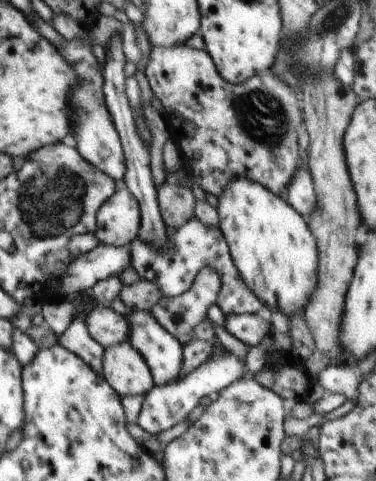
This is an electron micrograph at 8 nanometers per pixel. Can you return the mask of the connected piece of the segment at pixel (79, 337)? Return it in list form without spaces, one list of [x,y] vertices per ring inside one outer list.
[[[92,305],[80,309],[80,313],[70,322],[70,327],[62,335],[59,335],[58,342],[62,347],[80,356],[80,359],[90,365],[96,373],[102,374],[102,357],[105,348],[90,337],[88,327],[86,327],[86,317],[92,309]]]

